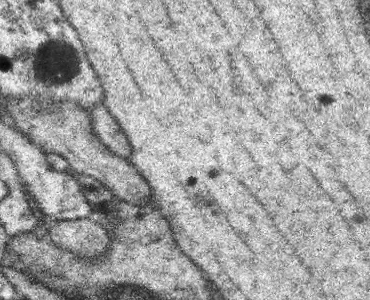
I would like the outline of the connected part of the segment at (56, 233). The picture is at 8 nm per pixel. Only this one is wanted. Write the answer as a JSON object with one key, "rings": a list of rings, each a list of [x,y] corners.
{"rings":[[[88,218],[53,222],[48,234],[51,236],[51,241],[54,242],[59,249],[75,253],[77,257],[87,259],[87,261],[92,261],[94,257],[104,255],[108,247],[110,247],[110,237],[107,229],[104,229],[104,227],[100,225],[100,222]]]}

